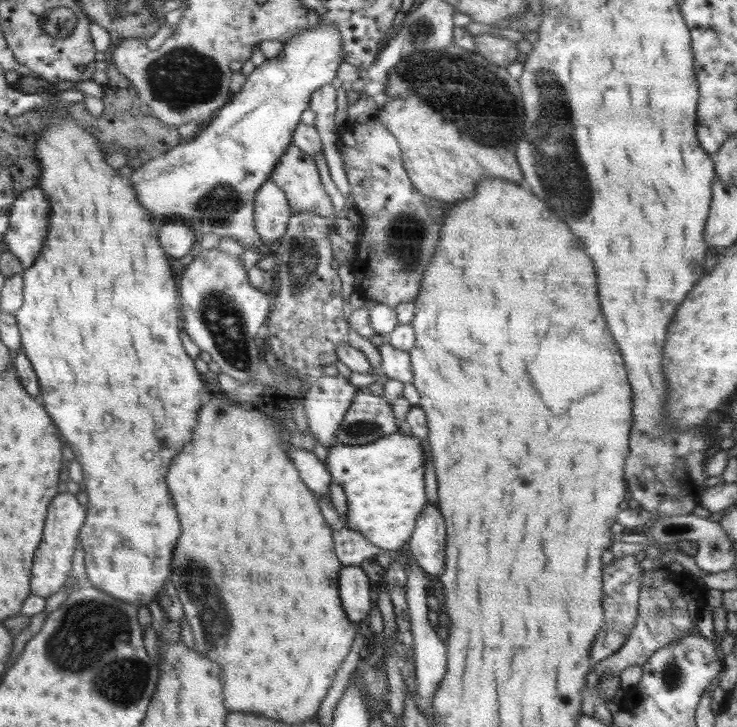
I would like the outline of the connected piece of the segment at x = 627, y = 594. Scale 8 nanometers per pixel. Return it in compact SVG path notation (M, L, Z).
M627 554L622 558L616 558L612 565L602 569L604 622L593 640L589 658L592 664L612 656L628 640L634 628L635 620L639 615L639 590L643 571L639 563L639 555Z

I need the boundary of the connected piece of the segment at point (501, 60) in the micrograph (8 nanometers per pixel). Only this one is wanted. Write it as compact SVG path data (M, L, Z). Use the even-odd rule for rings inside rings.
M491 33L479 34L473 37L477 52L488 62L498 66L507 67L520 64L523 55L518 50L517 42L493 35Z

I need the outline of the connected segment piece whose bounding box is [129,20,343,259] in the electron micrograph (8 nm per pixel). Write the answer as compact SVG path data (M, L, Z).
M318 21L318 24L314 28L309 28L304 32L295 34L292 38L289 38L285 43L283 50L272 59L266 59L260 66L255 66L254 70L247 76L246 82L239 92L233 94L230 97L230 102L226 103L216 115L206 123L200 130L200 132L193 137L190 142L182 142L173 149L166 151L163 155L157 157L151 157L149 161L144 162L143 166L136 169L130 176L130 184L136 191L136 197L138 197L138 203L152 213L153 221L157 226L167 220L177 220L184 226L188 225L188 228L193 228L198 232L199 236L202 234L217 234L221 238L224 236L234 237L238 243L244 247L244 249L252 249L254 251L260 251L262 253L262 259L271 256L268 245L264 245L264 242L260 240L259 234L256 232L254 224L254 199L256 198L256 192L260 189L266 181L271 179L271 173L276 168L280 157L286 152L288 147L291 145L292 135L294 129L301 122L300 115L304 110L309 108L309 102L313 91L318 88L322 88L326 84L330 84L337 74L338 66L343 62L343 50L342 50L342 37L339 30L324 21Z

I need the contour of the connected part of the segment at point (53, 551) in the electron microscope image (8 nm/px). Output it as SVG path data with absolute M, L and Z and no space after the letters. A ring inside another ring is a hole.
M68 492L58 494L52 500L52 504L48 506L48 516L46 516L46 524L44 524L44 544L40 544L40 552L36 552L36 576L32 576L32 594L48 598L65 585L72 569L76 538L84 518L86 518L86 512L74 494L68 494Z

